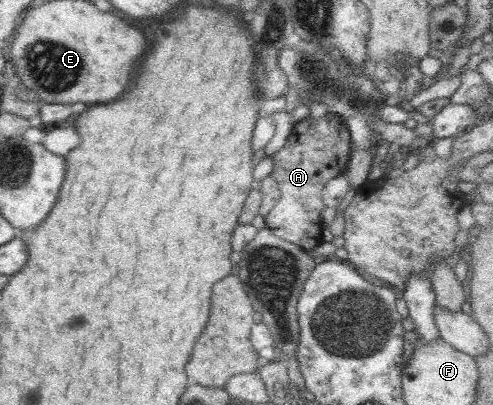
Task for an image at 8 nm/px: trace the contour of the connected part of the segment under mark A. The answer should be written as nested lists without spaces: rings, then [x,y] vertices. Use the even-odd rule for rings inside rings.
[[[327,114],[320,119],[308,117],[293,126],[293,131],[287,138],[285,147],[275,152],[271,158],[273,172],[270,174],[277,182],[278,191],[282,192],[279,202],[265,215],[265,224],[278,238],[300,245],[310,254],[320,244],[324,243],[322,229],[325,224],[320,217],[322,210],[326,208],[321,198],[321,191],[325,182],[331,178],[342,175],[349,163],[351,155],[351,138],[346,122],[342,122],[337,115]]]

